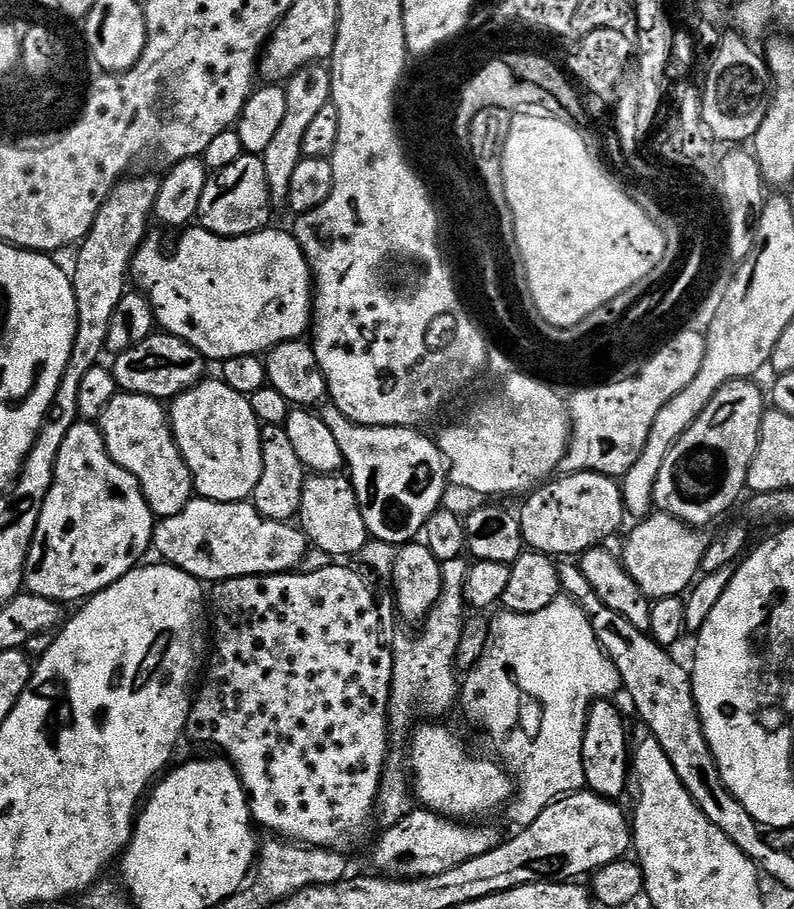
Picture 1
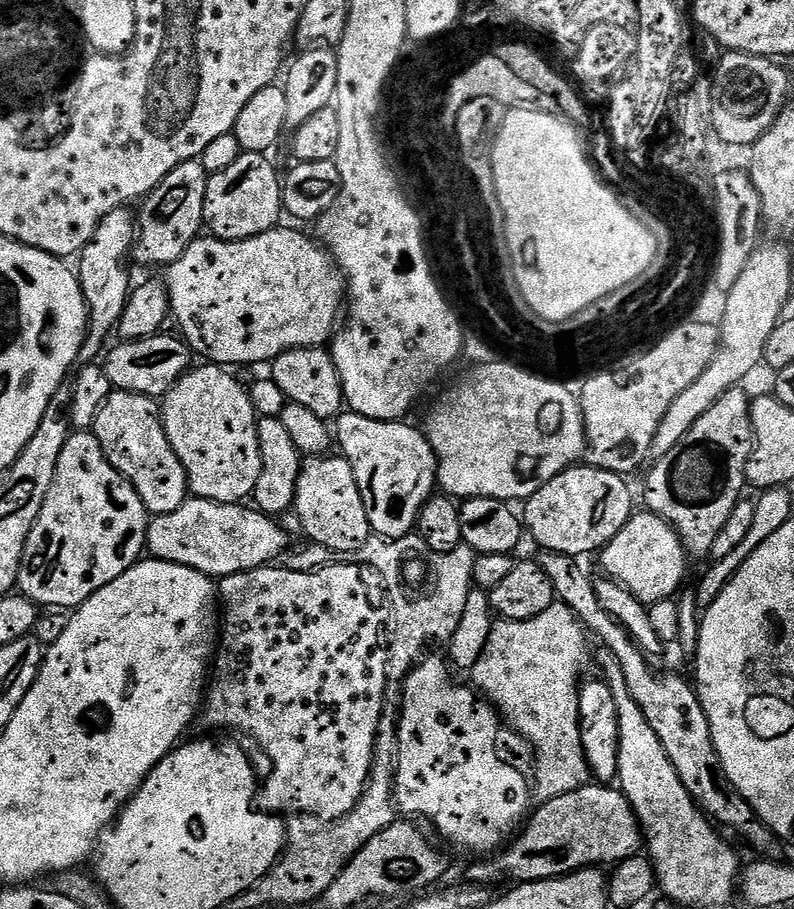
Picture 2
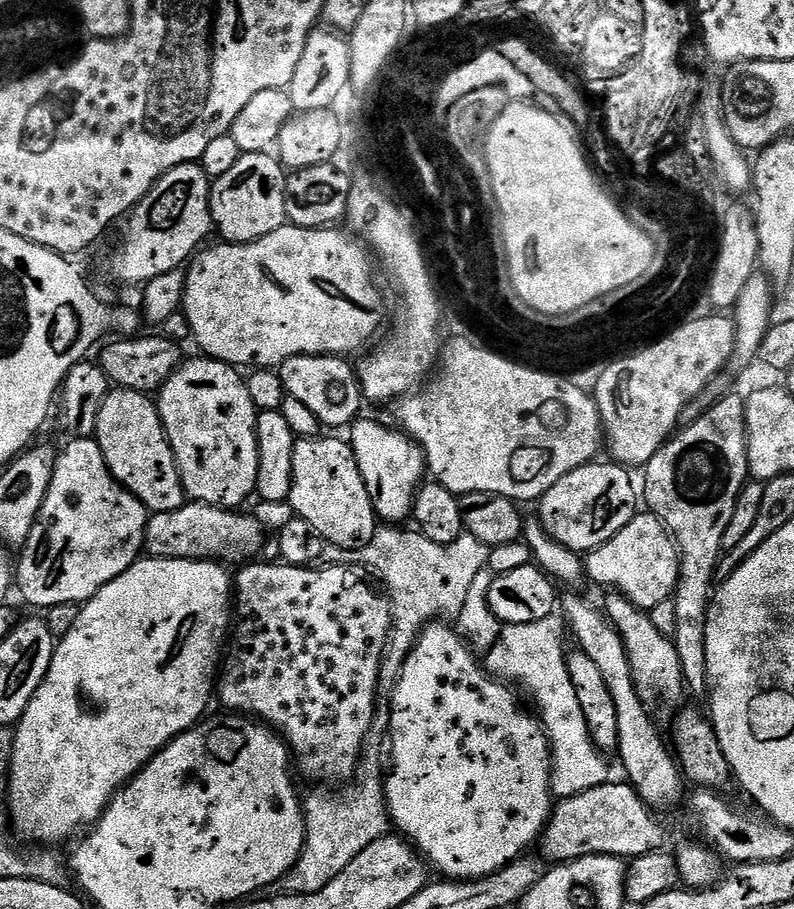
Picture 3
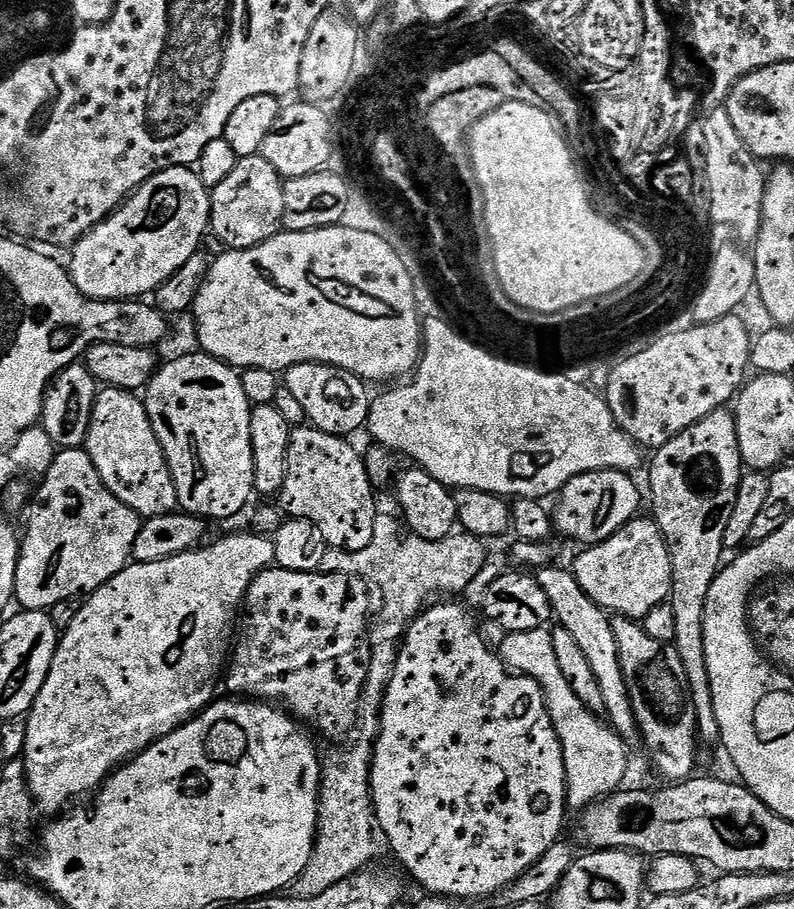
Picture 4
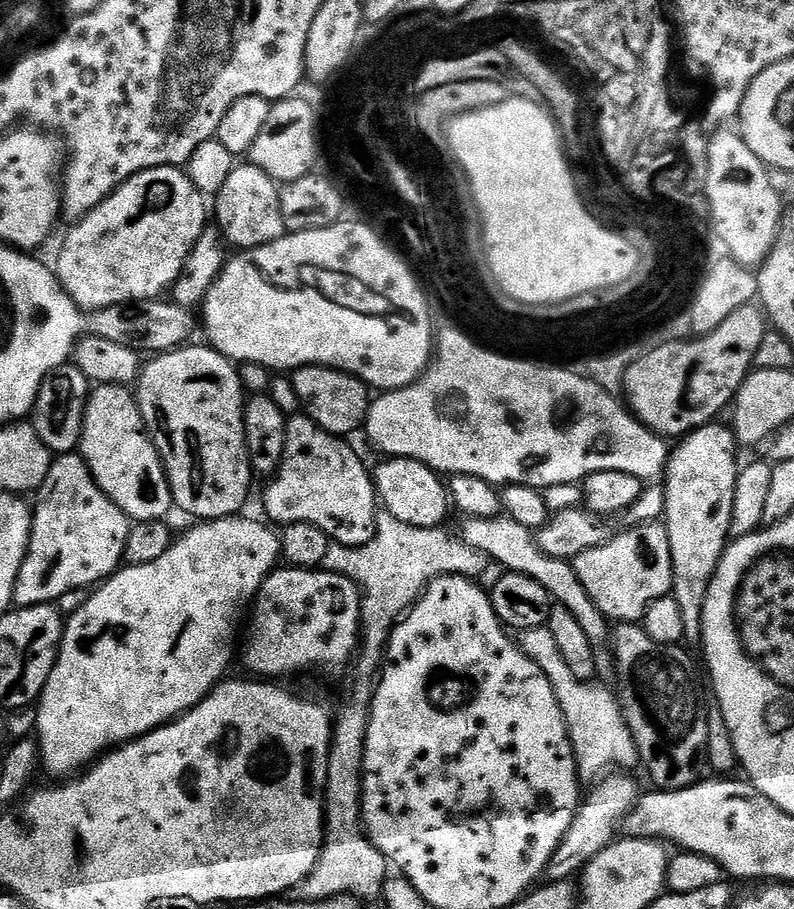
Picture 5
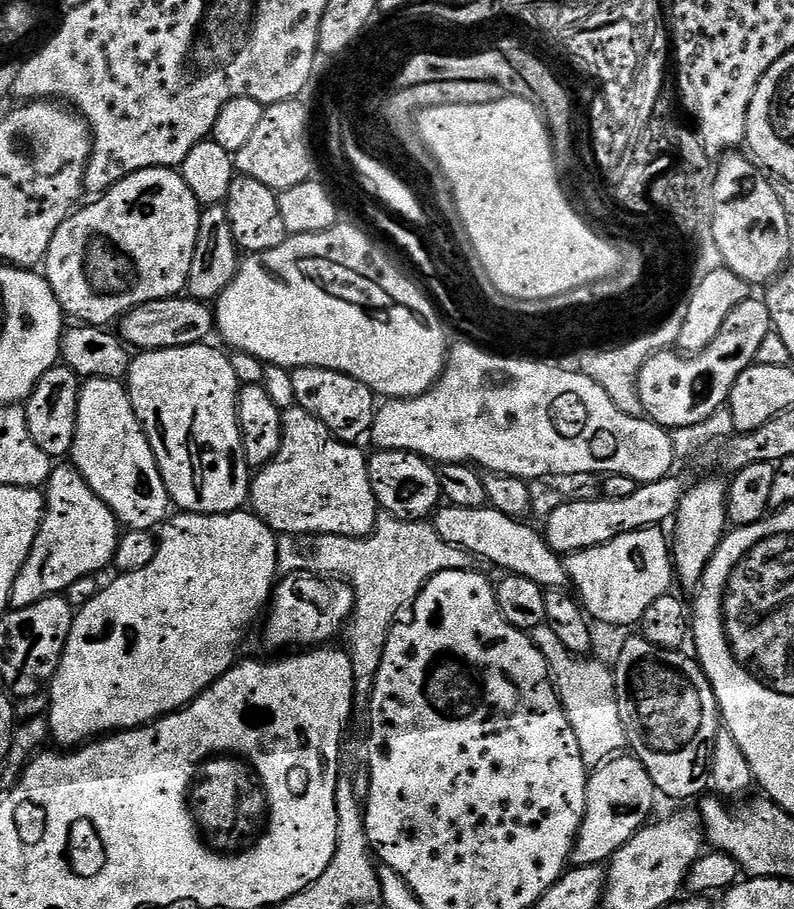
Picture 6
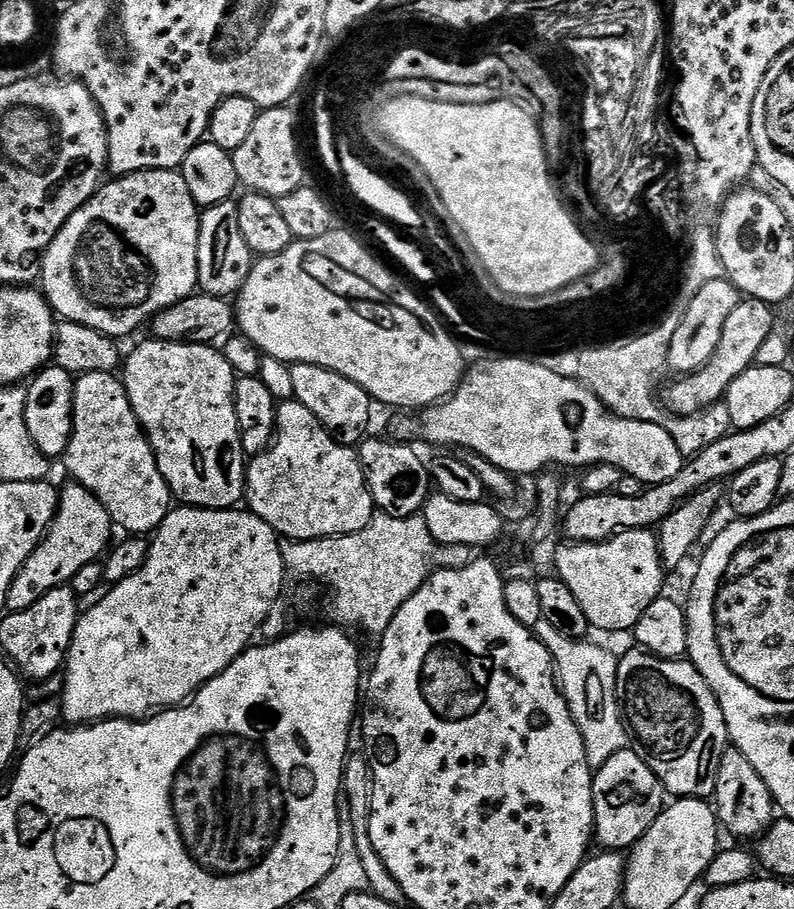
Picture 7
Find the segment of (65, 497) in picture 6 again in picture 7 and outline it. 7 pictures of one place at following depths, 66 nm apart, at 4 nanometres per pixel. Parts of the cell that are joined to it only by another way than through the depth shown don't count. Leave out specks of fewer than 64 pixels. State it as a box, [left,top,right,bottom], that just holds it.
[8,482,113,612]

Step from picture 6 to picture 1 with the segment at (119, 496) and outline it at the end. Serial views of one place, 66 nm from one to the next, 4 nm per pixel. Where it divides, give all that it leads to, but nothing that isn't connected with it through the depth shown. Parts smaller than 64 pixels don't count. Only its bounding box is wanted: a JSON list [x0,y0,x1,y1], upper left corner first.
[98,392,193,517]

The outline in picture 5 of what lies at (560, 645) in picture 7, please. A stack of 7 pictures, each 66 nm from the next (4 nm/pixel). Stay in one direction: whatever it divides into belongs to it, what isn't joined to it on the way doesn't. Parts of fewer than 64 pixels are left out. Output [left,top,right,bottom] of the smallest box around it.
[519,626,640,782]

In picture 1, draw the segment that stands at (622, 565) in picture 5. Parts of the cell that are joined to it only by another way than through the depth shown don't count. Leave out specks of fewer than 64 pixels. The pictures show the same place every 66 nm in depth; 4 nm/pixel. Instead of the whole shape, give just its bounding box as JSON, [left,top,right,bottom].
[622,510,706,601]

